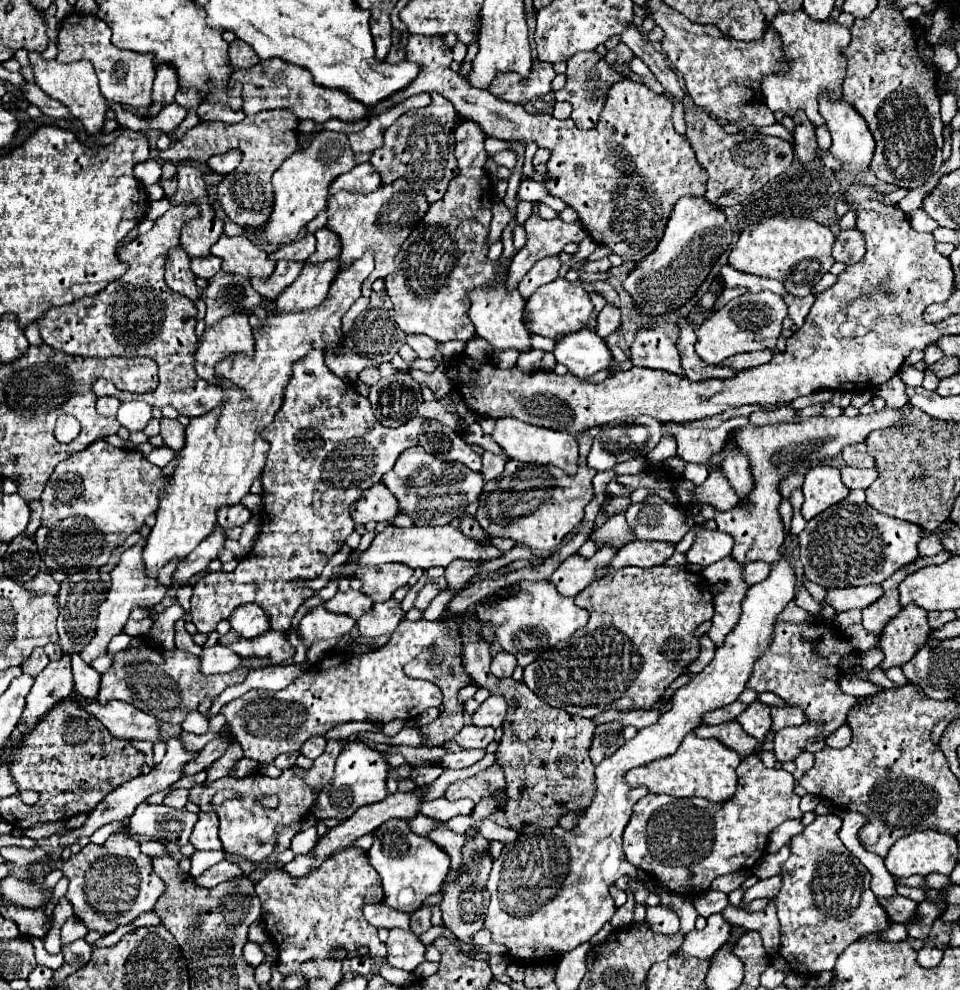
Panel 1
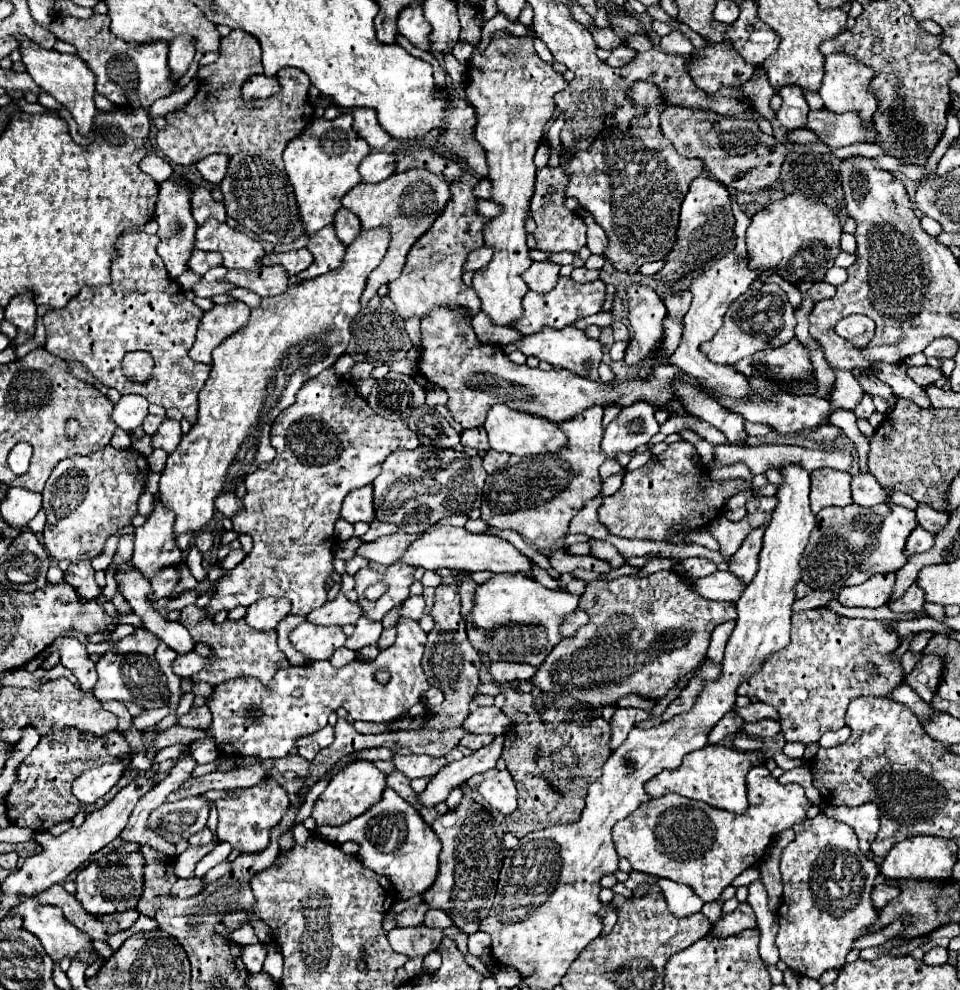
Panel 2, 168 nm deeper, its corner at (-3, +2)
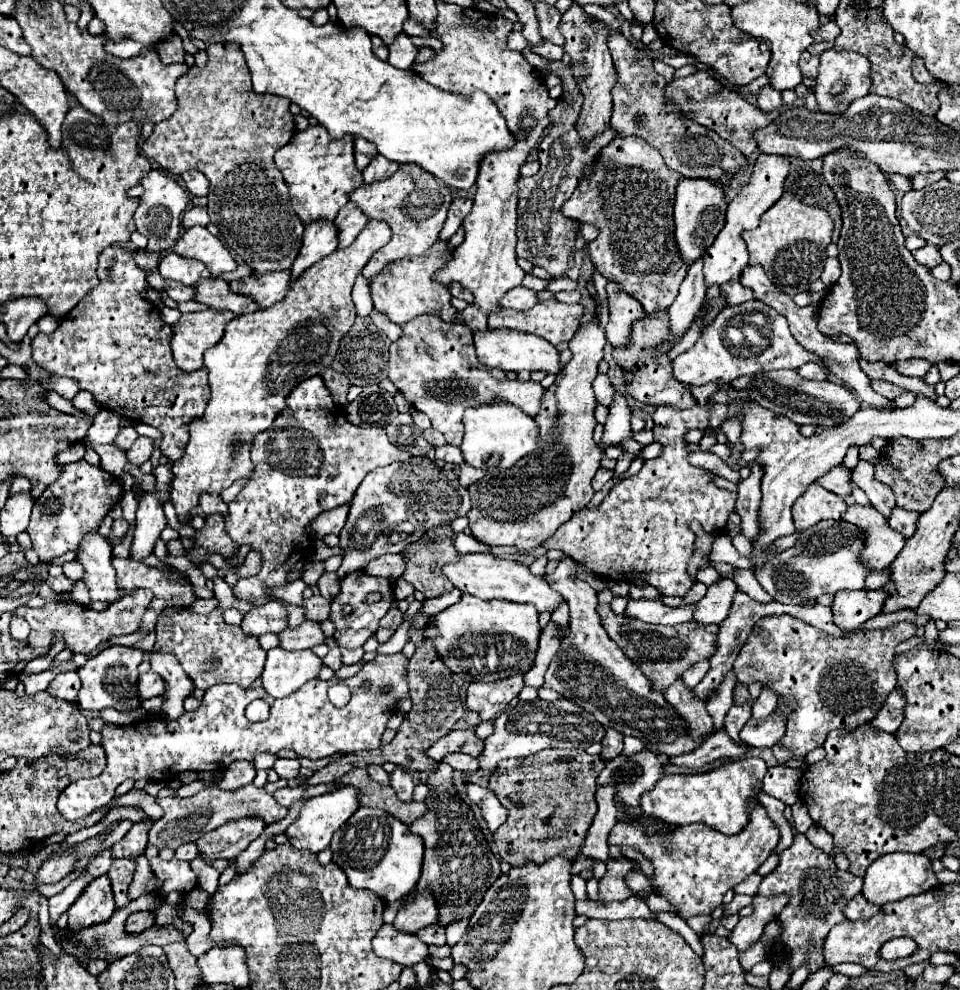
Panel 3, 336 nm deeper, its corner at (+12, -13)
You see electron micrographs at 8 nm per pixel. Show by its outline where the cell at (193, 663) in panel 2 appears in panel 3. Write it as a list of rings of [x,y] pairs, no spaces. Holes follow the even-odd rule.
[[[148,671],[144,675],[140,675],[140,699],[150,699],[156,695],[164,693],[164,679],[160,675],[156,675],[154,671]]]

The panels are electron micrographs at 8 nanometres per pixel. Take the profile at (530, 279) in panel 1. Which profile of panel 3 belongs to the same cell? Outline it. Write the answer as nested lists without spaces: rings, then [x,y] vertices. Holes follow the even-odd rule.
[[[522,285],[510,289],[510,291],[502,297],[502,301],[500,301],[502,307],[518,309],[518,311],[520,311],[520,309],[530,309],[530,307],[534,307],[536,303],[538,303],[538,293],[532,291],[532,289],[526,289],[526,287],[522,287]]]

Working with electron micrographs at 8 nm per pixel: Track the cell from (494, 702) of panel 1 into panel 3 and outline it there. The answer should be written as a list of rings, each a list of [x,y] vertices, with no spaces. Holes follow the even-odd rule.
[[[454,729],[448,735],[444,735],[442,739],[438,739],[430,749],[428,755],[436,761],[440,761],[446,753],[454,753],[454,751],[462,751],[468,755],[480,755],[480,751],[484,749],[484,739],[480,739],[476,735],[474,729]]]

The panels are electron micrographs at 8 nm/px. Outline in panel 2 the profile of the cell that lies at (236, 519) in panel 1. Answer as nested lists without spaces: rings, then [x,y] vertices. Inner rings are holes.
[[[227,492],[227,496],[217,496],[215,500],[215,508],[223,514],[223,516],[233,516],[235,512],[239,512],[243,508],[241,498],[237,498],[233,492]]]

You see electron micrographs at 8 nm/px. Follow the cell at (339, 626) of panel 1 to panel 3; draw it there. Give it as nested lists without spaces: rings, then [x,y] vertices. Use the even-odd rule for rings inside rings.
[[[274,647],[268,651],[262,685],[272,697],[284,697],[298,691],[322,669],[322,659],[308,651],[286,651]]]

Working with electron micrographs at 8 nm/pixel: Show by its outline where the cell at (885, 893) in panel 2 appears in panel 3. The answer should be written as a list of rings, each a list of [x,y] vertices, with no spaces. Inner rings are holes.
[[[856,895],[844,909],[846,919],[858,921],[858,919],[870,919],[880,911],[880,905],[872,905],[864,899],[864,895]]]

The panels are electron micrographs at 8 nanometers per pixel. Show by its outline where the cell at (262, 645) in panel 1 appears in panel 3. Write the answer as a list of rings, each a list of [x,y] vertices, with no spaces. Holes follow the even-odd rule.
[[[220,611],[208,615],[176,613],[174,617],[160,617],[154,647],[164,653],[174,653],[198,689],[208,689],[216,683],[250,687],[262,675],[266,661],[266,651],[260,647],[258,639],[244,635],[240,627],[226,625]]]

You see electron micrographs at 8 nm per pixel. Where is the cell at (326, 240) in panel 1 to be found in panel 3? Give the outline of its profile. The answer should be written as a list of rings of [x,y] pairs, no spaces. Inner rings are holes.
[[[346,203],[334,219],[334,225],[338,229],[338,247],[346,249],[360,235],[366,223],[368,223],[366,215],[360,213],[358,207],[352,207],[352,203]]]

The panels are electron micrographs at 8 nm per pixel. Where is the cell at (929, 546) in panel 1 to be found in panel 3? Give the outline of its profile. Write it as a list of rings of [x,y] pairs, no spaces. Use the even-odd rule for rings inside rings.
[[[886,567],[886,571],[882,573],[882,571],[876,571],[876,573],[870,573],[868,575],[868,579],[866,579],[866,585],[870,585],[870,589],[882,589],[884,585],[886,585],[886,581],[888,581],[888,577],[892,575],[892,567]]]

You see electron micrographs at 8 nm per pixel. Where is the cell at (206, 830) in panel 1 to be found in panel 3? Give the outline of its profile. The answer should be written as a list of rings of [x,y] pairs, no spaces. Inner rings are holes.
[[[184,843],[182,847],[176,849],[176,859],[192,861],[196,855],[198,855],[198,847],[196,847],[196,843]]]

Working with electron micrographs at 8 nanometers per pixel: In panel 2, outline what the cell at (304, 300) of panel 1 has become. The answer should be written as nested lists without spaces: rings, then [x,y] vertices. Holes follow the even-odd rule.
[[[325,226],[315,234],[309,234],[309,242],[305,246],[313,254],[313,264],[297,274],[293,280],[309,280],[317,278],[333,268],[337,268],[345,254],[345,244],[335,236],[335,228]]]

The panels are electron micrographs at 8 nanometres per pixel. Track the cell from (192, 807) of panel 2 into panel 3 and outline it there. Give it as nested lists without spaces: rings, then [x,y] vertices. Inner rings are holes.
[[[210,785],[192,797],[158,799],[158,805],[164,809],[164,817],[152,825],[148,835],[148,845],[154,845],[156,849],[164,849],[164,847],[176,849],[184,843],[200,839],[200,835],[220,827],[222,823],[244,815],[260,815],[262,819],[266,819],[266,825],[280,821],[286,815],[286,809],[278,805],[272,795],[268,795],[264,789],[258,789],[254,785],[242,787],[240,791],[220,791],[216,785]]]

